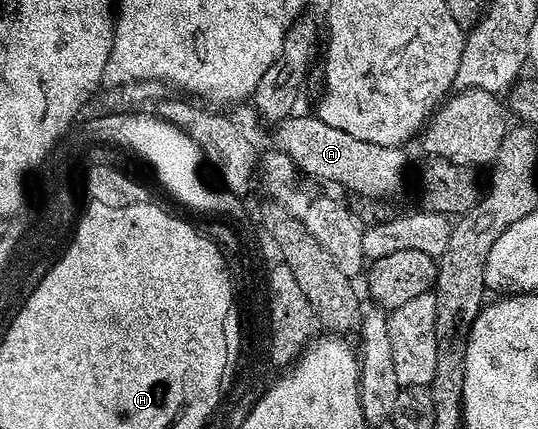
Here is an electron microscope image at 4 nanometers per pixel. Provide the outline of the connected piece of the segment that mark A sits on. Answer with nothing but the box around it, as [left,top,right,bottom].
[273,114,406,196]

